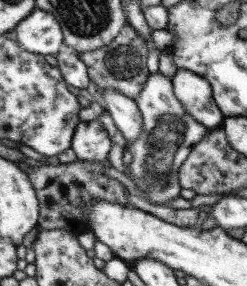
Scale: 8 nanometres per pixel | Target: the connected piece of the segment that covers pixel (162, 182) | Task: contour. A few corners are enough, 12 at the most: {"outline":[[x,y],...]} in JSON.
{"outline":[[149,74],[134,100],[144,126],[125,148],[141,197],[180,195],[178,169],[209,129],[172,78]]}

